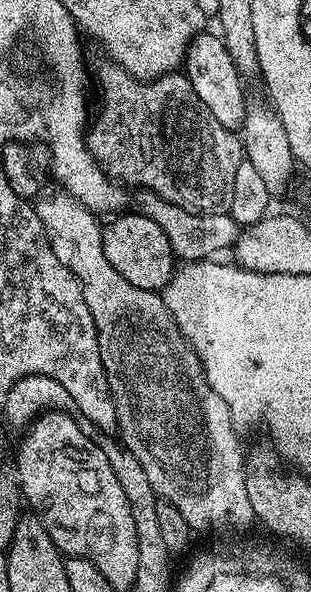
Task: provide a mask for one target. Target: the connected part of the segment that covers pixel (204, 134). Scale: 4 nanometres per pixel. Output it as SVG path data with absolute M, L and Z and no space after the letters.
M108 65L97 70L101 107L94 118L92 115L85 136L85 146L97 165L107 171L110 179L145 186L141 188L192 214L228 214L231 188L235 185L235 168L239 168L243 161L240 137L234 131L223 128L223 124L219 124L219 120L203 108L184 73L174 72L142 80L134 78L122 66Z

